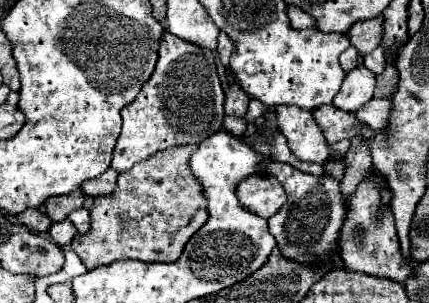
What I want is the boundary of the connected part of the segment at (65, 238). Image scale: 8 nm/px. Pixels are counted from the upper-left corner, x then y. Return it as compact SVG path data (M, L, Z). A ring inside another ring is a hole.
M69 220L55 222L55 224L51 224L49 234L51 234L51 240L53 240L55 244L65 246L65 244L71 244L71 242L73 242L73 238L75 238L75 226L73 226Z

